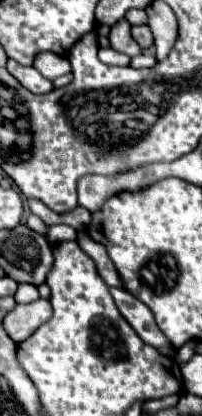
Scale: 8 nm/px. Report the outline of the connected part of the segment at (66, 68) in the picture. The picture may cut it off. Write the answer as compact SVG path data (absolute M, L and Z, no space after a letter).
M40 53L36 56L33 66L42 73L46 79L54 81L56 77L71 72L68 58L56 53Z

